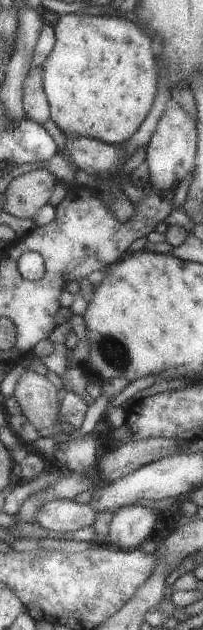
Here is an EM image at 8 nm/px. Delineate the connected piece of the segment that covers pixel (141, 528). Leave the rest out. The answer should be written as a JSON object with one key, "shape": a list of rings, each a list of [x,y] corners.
{"shape":[[[126,504],[110,519],[108,543],[114,549],[131,550],[153,537],[152,526],[156,519],[151,508]]]}

